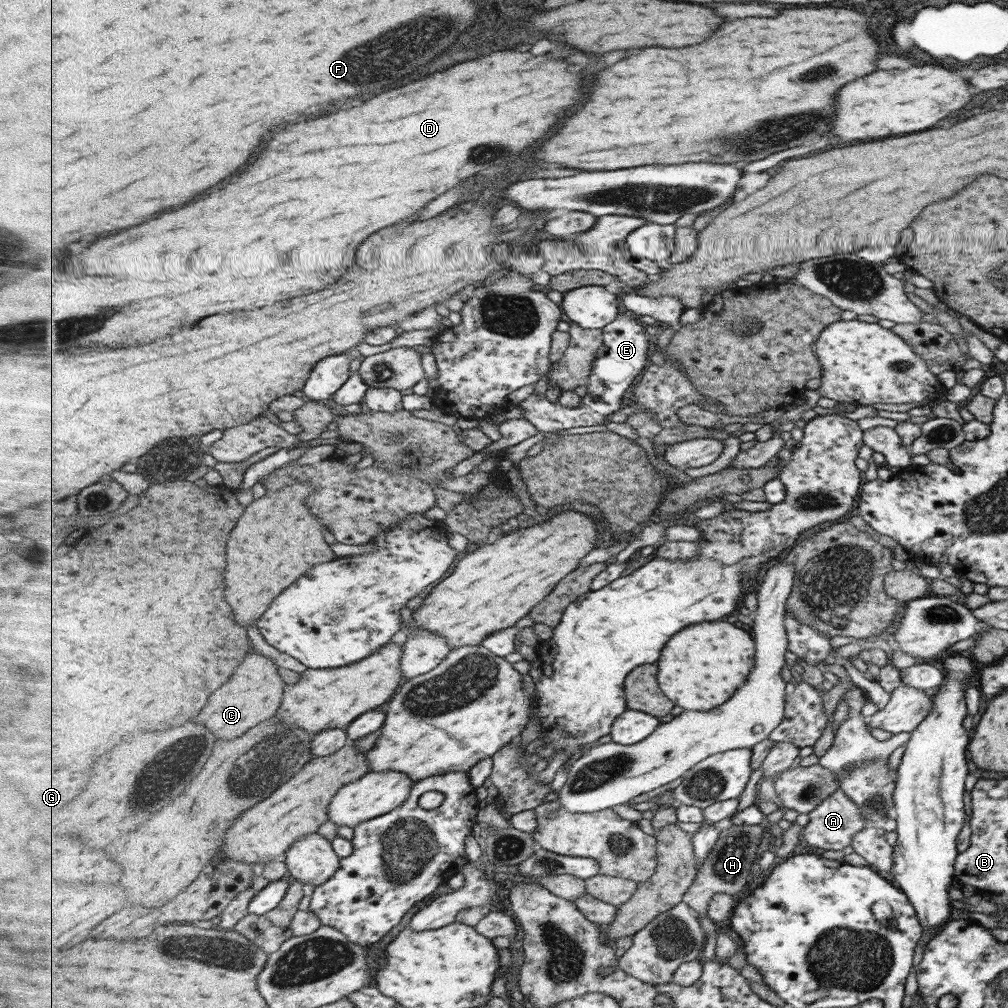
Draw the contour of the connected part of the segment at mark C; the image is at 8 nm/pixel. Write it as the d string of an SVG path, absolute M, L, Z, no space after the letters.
M255 651L255 654L249 654L249 658L245 658L245 662L237 668L237 674L233 674L233 678L221 690L217 690L217 694L209 700L209 706L205 706L205 710L197 716L197 722L213 730L217 738L235 740L247 730L277 714L284 700L286 686L279 676L279 666Z

